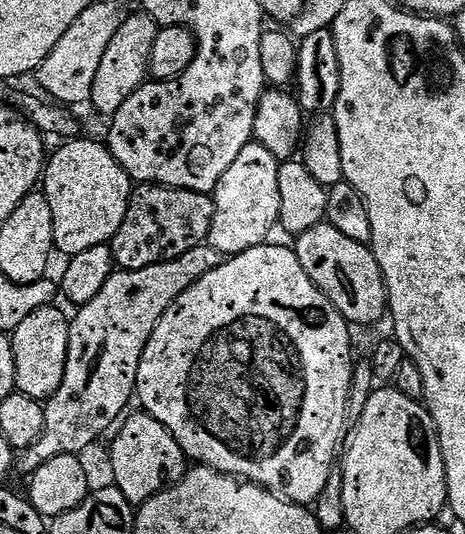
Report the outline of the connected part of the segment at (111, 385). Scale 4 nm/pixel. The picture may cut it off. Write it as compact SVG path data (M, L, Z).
M201 245L182 253L182 257L155 263L146 269L113 270L110 281L102 285L102 293L98 293L98 297L94 297L94 301L85 307L79 308L76 316L71 316L62 385L58 393L47 400L42 437L38 437L34 445L23 448L21 455L24 456L18 459L19 470L21 467L25 473L31 473L38 469L38 465L46 465L50 457L79 455L85 447L97 442L112 422L115 424L129 410L128 402L134 399L140 358L156 323L180 294L206 273L218 269L224 261L225 256L214 248Z

